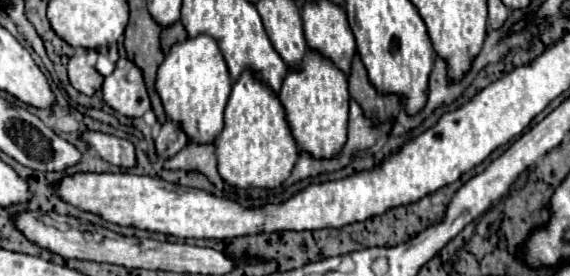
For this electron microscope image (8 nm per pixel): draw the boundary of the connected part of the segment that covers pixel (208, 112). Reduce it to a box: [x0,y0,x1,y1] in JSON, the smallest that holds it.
[156,35,232,143]

